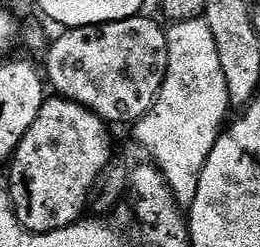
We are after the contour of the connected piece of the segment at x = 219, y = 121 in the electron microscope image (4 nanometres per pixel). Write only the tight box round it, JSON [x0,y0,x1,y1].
[134,20,232,208]

